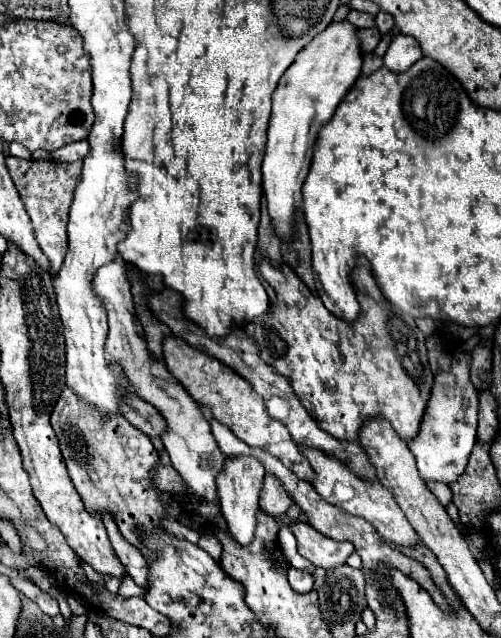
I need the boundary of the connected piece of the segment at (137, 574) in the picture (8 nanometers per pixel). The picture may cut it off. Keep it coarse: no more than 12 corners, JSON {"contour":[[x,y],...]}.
{"contour":[[109,516],[103,518],[113,548],[127,574],[147,588],[149,574],[141,552],[121,534]]}

